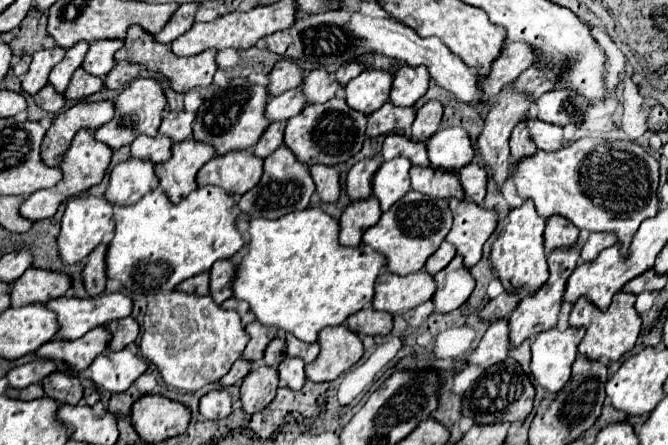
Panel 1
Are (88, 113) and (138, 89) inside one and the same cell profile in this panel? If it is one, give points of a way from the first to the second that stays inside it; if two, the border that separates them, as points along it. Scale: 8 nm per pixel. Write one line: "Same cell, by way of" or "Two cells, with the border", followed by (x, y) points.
Two cells, with the border (93, 133), (97, 128), (113, 119), (115, 107), (112, 101)

